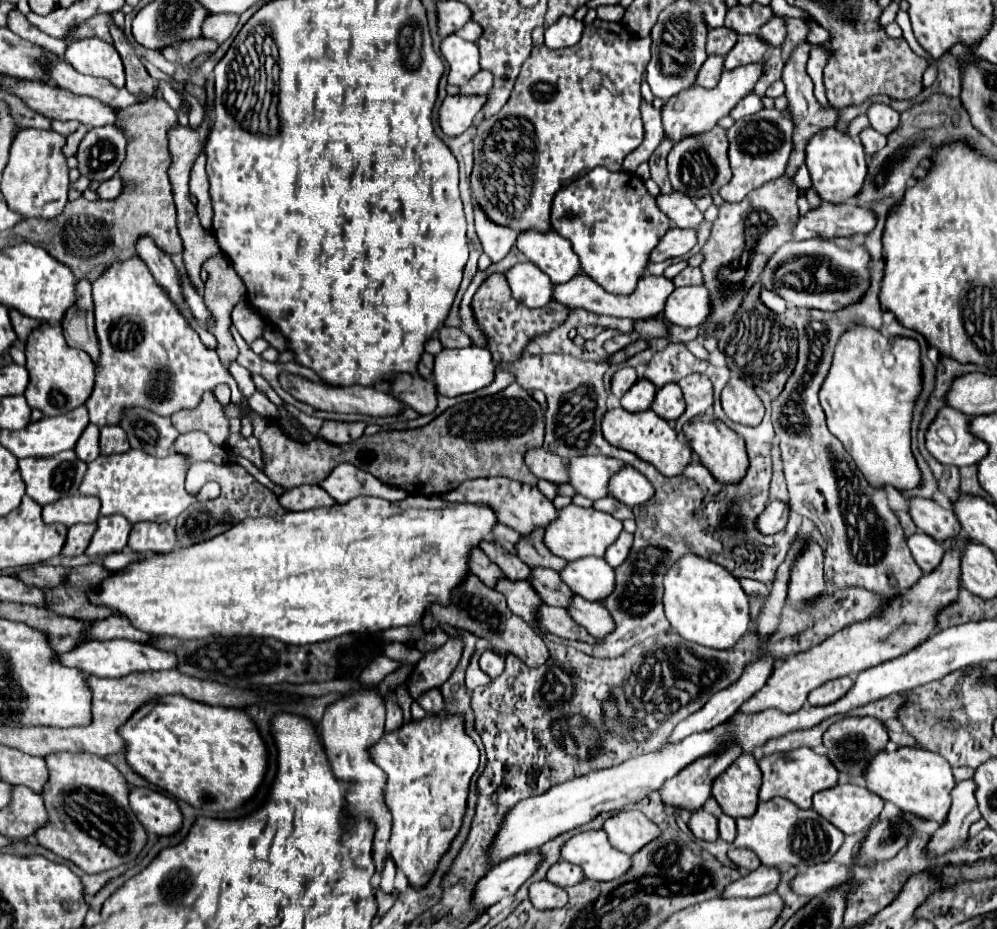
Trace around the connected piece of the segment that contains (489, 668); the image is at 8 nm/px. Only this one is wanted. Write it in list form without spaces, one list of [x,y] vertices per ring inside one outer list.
[[[486,650],[482,656],[480,656],[480,668],[490,676],[490,678],[496,678],[502,674],[504,670],[504,656],[492,652],[492,650]]]

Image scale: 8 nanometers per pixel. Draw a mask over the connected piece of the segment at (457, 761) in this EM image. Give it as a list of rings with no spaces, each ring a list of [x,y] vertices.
[[[426,714],[422,720],[402,722],[396,732],[384,732],[384,736],[370,748],[372,762],[380,766],[386,774],[384,802],[392,812],[392,836],[388,850],[396,866],[400,866],[414,888],[428,882],[440,856],[448,850],[452,838],[462,826],[462,816],[466,810],[468,784],[478,768],[478,748],[474,740],[466,734],[464,716],[456,714]]]

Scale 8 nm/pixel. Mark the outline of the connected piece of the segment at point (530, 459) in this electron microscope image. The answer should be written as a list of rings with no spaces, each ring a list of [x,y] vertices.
[[[532,448],[532,452],[528,452],[526,458],[526,464],[528,468],[536,474],[536,478],[544,478],[548,482],[554,482],[554,484],[562,484],[562,482],[568,482],[568,472],[566,472],[566,462],[544,450],[544,448]]]

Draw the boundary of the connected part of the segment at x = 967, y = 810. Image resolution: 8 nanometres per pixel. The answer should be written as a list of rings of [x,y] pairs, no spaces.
[[[972,780],[956,782],[952,790],[952,806],[948,812],[948,820],[930,836],[928,852],[932,856],[942,856],[956,848],[956,844],[964,844],[968,838],[968,828],[980,820],[980,810],[974,798],[976,784]]]

